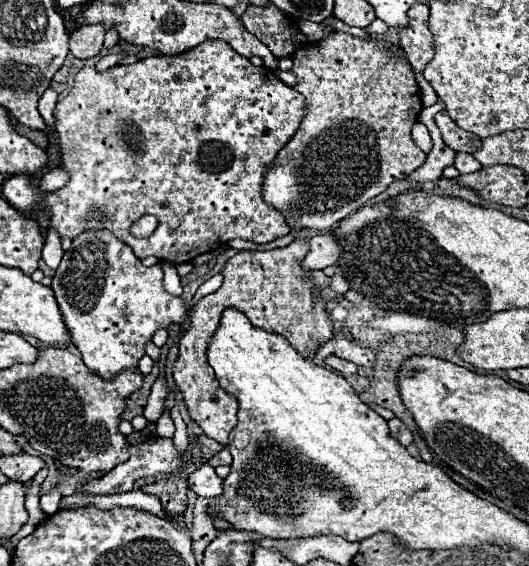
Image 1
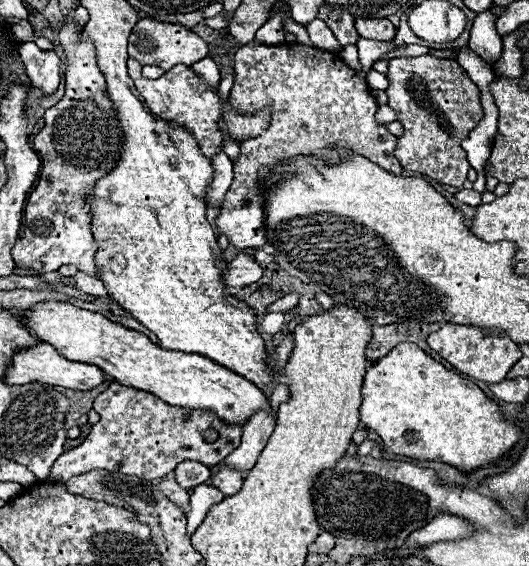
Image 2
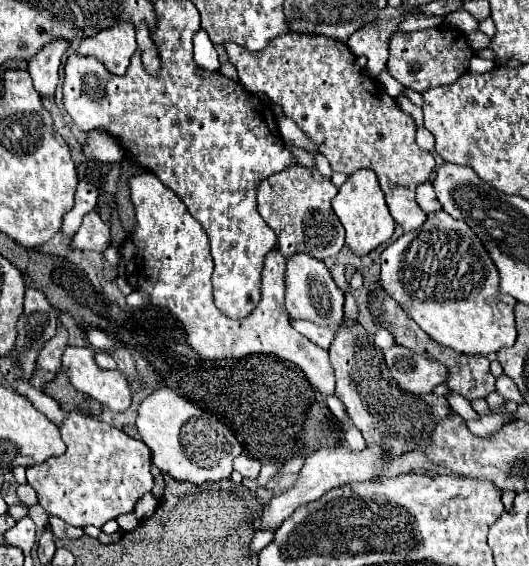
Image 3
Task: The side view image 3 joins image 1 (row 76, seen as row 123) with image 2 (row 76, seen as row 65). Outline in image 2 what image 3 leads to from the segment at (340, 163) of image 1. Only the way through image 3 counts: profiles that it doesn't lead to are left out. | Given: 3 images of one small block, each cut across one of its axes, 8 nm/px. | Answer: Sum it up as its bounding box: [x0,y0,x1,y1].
[216,42,402,248]

